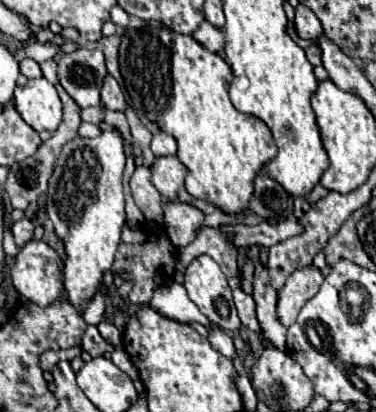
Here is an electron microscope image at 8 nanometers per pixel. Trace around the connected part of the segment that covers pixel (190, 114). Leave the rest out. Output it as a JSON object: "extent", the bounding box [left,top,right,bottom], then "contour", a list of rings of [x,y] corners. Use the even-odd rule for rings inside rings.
{"extent":[120,22,276,212],"contour":[[[148,22],[140,30],[126,30],[120,40],[120,74],[130,94],[132,106],[152,122],[160,124],[160,130],[172,134],[178,142],[178,158],[188,168],[186,190],[198,200],[218,206],[222,212],[242,212],[248,208],[248,200],[254,192],[254,176],[258,170],[276,156],[276,144],[268,126],[250,114],[236,110],[228,96],[232,82],[232,70],[224,58],[204,48],[188,34],[178,34],[162,24]],[[150,62],[158,62],[152,72]]]}

